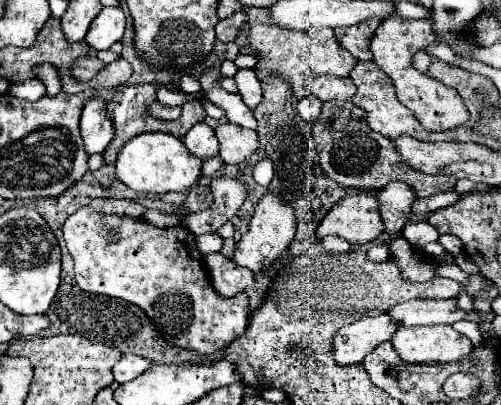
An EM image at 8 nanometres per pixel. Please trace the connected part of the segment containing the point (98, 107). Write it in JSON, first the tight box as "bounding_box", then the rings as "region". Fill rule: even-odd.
{"bounding_box":[80,99,114,155],"region":[[[90,99],[84,105],[82,119],[80,119],[80,135],[88,155],[102,153],[106,145],[112,141],[114,127],[112,127],[112,121],[108,119],[106,105],[102,101]]]}

